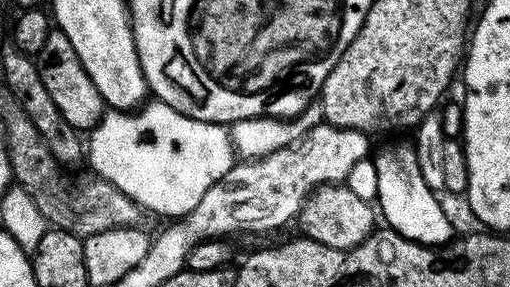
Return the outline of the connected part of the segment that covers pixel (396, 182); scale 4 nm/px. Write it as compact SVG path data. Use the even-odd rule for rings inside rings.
M393 142L381 151L376 151L373 158L375 176L379 176L376 205L379 214L385 217L384 225L401 234L407 240L417 242L420 246L442 247L454 241L453 226L441 207L438 195L431 188L427 188L423 181L423 172L419 172L417 147L405 142Z

